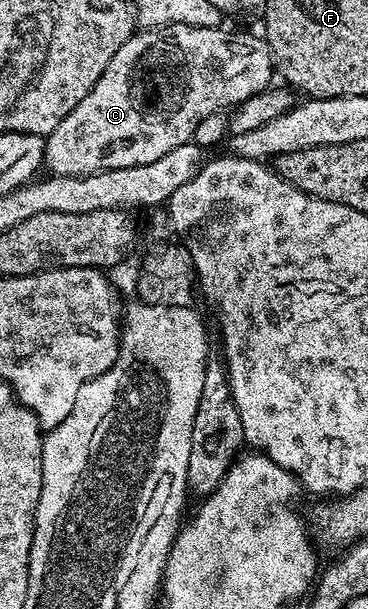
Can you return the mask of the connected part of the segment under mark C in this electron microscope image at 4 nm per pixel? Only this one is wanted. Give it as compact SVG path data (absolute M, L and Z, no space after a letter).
M163 25L142 28L139 36L135 35L131 39L127 39L124 49L115 51L111 63L107 63L103 75L99 75L95 87L91 87L91 91L87 91L87 95L83 95L83 99L79 99L75 111L71 111L71 115L67 115L67 119L63 119L63 123L59 123L59 127L55 127L55 131L51 131L45 137L44 168L54 177L86 177L108 169L155 163L155 159L163 159L163 155L167 155L167 151L175 151L175 147L190 144L196 127L207 116L241 105L247 99L251 99L251 95L262 93L264 89L270 88L272 81L269 80L272 77L275 77L273 56L264 36L257 34L256 37L253 33L228 33L225 27L199 27L198 25Z

